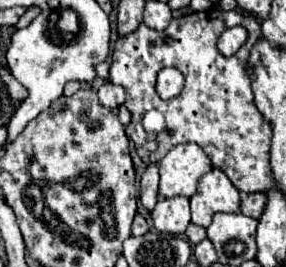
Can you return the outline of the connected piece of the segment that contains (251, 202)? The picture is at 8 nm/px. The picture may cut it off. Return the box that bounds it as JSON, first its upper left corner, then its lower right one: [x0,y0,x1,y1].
[241,192,267,218]

